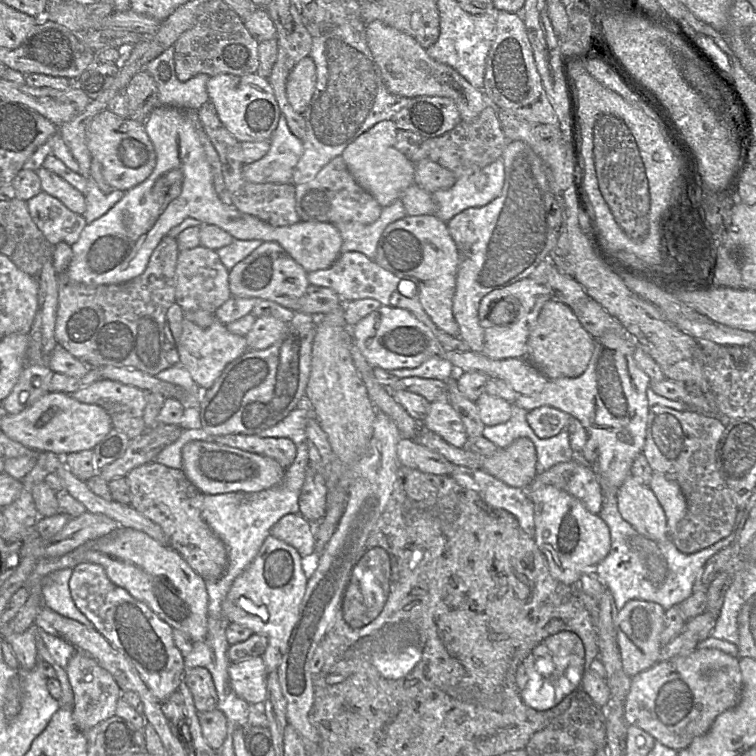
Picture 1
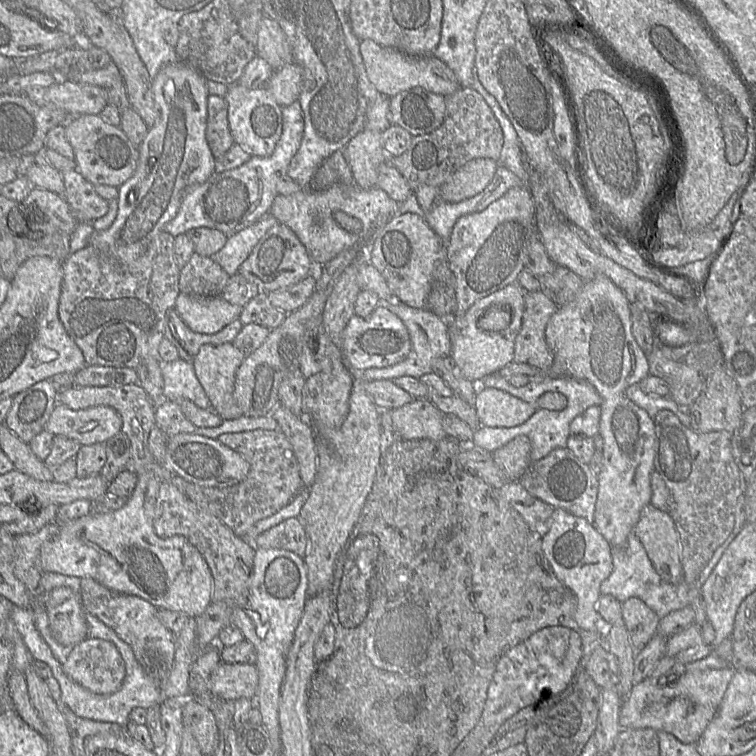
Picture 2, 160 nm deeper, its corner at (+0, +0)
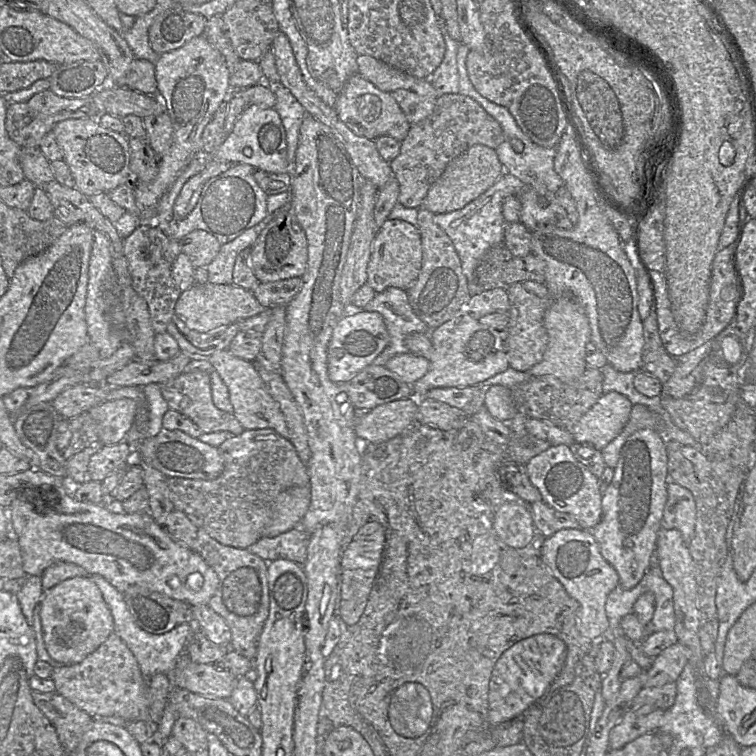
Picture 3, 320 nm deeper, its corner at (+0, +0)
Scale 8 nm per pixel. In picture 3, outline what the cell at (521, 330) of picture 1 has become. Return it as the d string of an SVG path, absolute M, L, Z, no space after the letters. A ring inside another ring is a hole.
M496 286L471 296L453 318L430 330L429 337L433 344L433 351L426 374L412 384L414 397L424 398L424 395L434 388L479 385L509 368L506 353L509 328L506 326L503 330L496 330L479 323L481 317L493 313L502 313L510 318L511 304L506 287Z

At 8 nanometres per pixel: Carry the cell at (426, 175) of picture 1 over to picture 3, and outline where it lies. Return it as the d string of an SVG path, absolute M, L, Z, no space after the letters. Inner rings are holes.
M419 207L417 211L417 229L422 244L422 265L416 281L405 291L413 312L432 330L453 318L469 301L471 295L468 280L463 274L460 258L451 239L434 223L433 213L424 207Z

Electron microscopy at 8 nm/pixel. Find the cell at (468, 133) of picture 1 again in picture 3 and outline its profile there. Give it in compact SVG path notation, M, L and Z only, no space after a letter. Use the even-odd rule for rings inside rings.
M460 93L439 95L432 113L411 124L407 136L400 143L399 154L389 163L399 185L398 203L418 209L430 187L454 158L474 145L496 149L502 141L500 124L475 100Z

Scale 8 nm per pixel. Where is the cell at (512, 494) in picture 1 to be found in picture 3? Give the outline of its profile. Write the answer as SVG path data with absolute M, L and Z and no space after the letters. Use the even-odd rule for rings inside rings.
M544 501L532 503L530 509L536 529L546 538L561 529L581 528L580 524L570 514L557 511Z

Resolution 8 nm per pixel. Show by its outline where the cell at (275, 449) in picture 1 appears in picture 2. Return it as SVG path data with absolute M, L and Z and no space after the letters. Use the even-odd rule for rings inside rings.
M255 429L239 433L225 433L219 442L239 453L249 464L244 480L229 487L205 487L189 482L177 475L170 481L198 506L217 517L237 536L247 538L250 529L260 520L285 507L302 490L299 464L290 441L280 430Z

